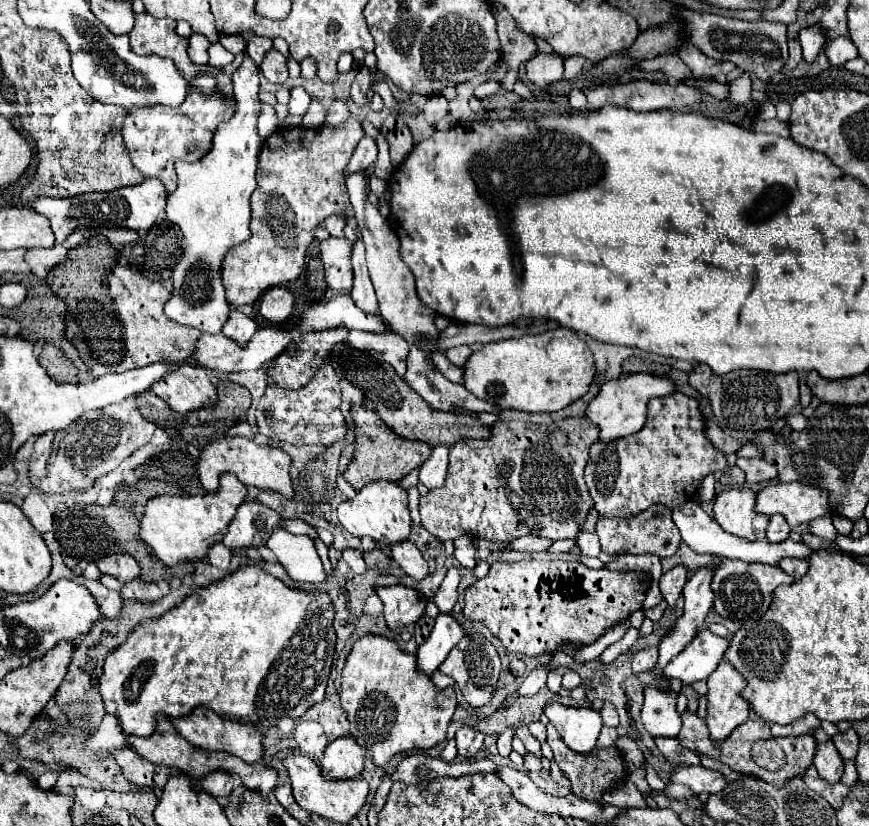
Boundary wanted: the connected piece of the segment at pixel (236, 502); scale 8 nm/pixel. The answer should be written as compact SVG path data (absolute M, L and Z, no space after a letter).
M230 474L220 476L220 486L212 494L204 496L154 496L144 506L140 520L140 538L152 548L154 556L166 566L174 566L182 560L198 560L206 556L206 550L216 540L220 542L228 530L236 508L244 502L244 484Z

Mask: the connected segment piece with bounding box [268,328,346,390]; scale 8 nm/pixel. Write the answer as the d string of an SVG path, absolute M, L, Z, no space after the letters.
M326 330L326 332L310 332L300 336L274 360L268 370L268 376L282 388L300 388L308 384L322 360L332 352L332 348L346 338L346 330Z

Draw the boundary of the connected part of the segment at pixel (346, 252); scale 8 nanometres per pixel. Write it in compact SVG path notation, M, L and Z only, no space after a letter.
M328 238L320 244L320 258L328 288L338 292L350 292L352 288L350 252L352 246L346 242L346 238Z

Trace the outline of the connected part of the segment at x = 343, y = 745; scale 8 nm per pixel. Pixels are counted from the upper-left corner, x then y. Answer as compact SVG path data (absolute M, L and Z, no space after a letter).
M340 736L332 740L320 762L322 774L326 778L356 778L364 770L366 748L356 744L352 736Z

